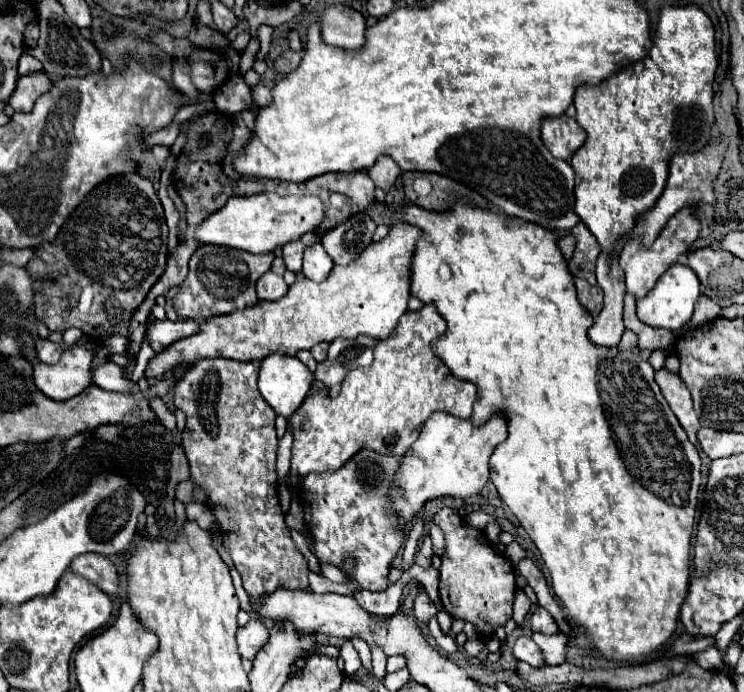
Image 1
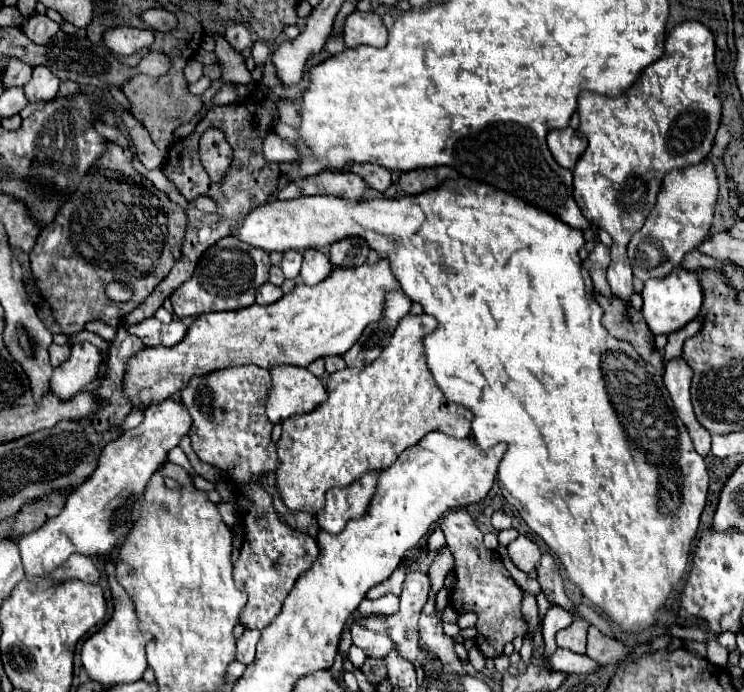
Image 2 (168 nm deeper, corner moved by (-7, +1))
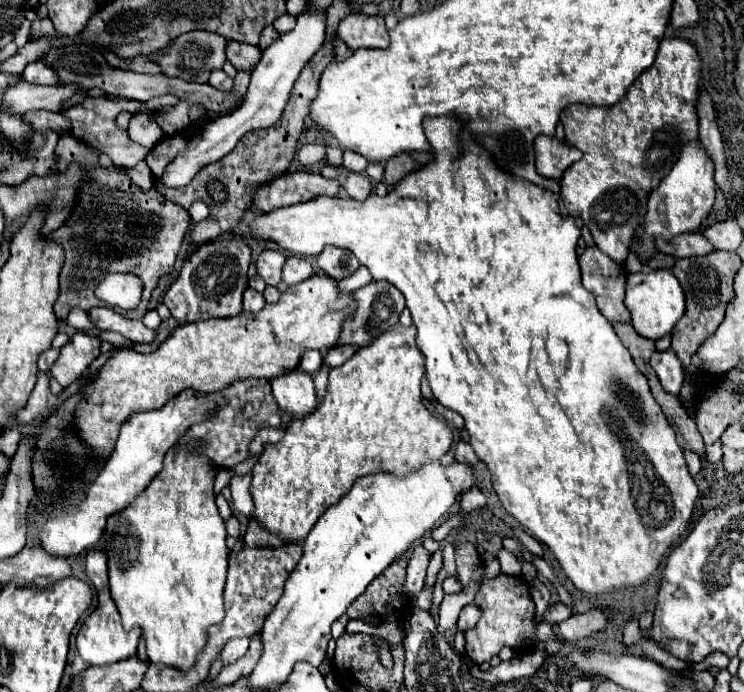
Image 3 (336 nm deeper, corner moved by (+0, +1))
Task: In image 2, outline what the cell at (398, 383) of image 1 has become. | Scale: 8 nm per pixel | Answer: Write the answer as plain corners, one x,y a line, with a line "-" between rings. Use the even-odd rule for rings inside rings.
406,314
392,336
392,342
372,364
364,368
344,368
340,372
330,374
330,380
326,384
328,400
314,412
294,416
282,424
282,438
276,444
280,460
280,466
276,468
276,488
280,492
282,502
292,512
300,510
316,514
320,508
324,508
324,496
330,488
344,488
360,480
360,476
366,472
388,468
398,454
420,442
428,432
438,430
452,438
470,436
472,412
446,400
446,396
436,388
434,378
426,366
422,338
430,334
436,326
436,318
428,314

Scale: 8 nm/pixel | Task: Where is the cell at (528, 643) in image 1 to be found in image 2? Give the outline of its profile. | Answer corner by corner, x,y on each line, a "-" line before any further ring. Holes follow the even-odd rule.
558,648
550,658
548,658
548,668
550,670
560,670
566,674
592,674
602,668
602,664
594,662
586,654
576,654
564,648

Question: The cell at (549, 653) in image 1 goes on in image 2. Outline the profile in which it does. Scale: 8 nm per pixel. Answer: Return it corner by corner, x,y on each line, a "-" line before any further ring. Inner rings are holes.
574,620
568,628
560,630
556,634
556,644
558,648
568,648
576,654
586,652
586,634
588,634
588,622
586,620

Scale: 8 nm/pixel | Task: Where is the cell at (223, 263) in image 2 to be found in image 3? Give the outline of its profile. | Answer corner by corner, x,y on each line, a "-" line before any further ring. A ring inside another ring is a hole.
229,238
221,242
207,242
183,262
177,280
163,294
163,304
179,324
205,318
237,316
237,312
243,310
243,292
247,290
249,264
251,250
243,240

